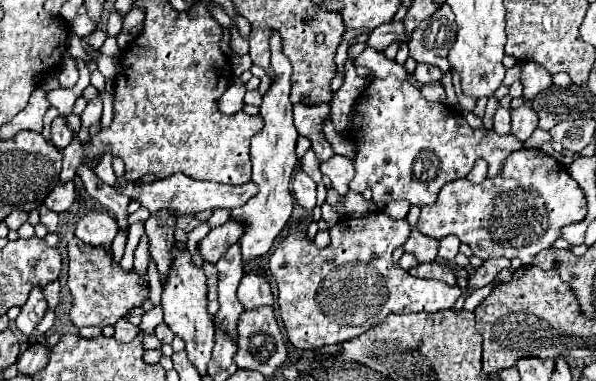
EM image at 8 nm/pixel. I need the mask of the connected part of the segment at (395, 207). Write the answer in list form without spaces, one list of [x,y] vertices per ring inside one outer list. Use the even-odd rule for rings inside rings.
[[[397,200],[397,202],[387,202],[385,206],[385,212],[391,216],[391,218],[405,218],[407,212],[409,212],[409,202],[407,200]]]

